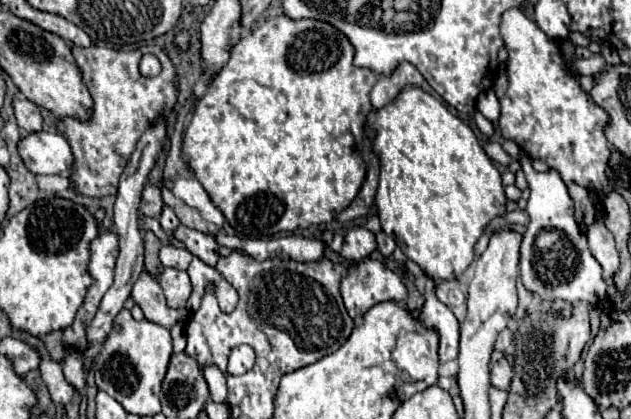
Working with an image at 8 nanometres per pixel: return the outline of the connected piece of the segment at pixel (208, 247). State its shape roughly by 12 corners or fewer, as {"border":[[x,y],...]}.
{"border":[[180,226],[174,236],[208,266],[218,262],[210,234]]}

